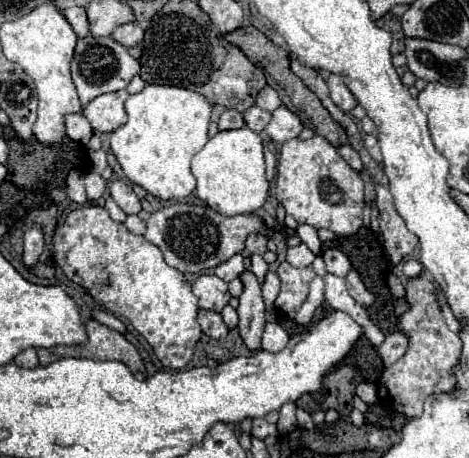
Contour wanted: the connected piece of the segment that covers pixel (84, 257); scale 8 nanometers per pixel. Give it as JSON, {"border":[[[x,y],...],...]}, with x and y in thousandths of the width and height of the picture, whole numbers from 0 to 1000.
{"border":[[[183,450],[149,463],[136,489],[115,502],[107,555],[111,555],[111,568],[107,568],[111,581],[128,581],[154,616],[183,629],[196,642],[196,651],[213,659],[222,672],[264,690],[311,738],[311,747],[324,755],[328,773],[337,777],[350,803],[388,808],[409,786],[418,747],[431,734],[431,721],[418,699],[422,651],[409,642],[392,598],[375,585],[362,585],[350,572],[345,550],[328,533],[320,533],[307,515],[277,511],[269,493],[256,485],[243,485],[222,454]]]}

